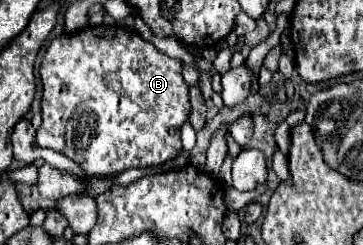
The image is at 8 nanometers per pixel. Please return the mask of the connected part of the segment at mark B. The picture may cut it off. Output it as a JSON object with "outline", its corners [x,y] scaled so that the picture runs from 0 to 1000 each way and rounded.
{"outline":[[[336,102],[237,110],[154,151],[116,249],[116,510],[99,567],[110,600],[176,624],[248,722],[325,714],[364,682],[441,673],[501,616],[496,527],[523,478],[518,347],[501,314],[501,257],[435,208]]]}

